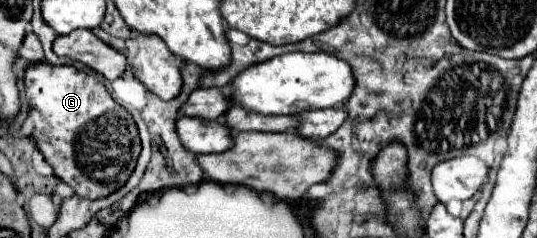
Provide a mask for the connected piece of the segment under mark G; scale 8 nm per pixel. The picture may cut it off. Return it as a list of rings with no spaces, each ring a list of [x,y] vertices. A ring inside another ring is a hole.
[[[41,62],[25,70],[25,88],[31,106],[29,116],[35,124],[33,136],[37,138],[37,148],[51,164],[59,180],[69,184],[77,196],[89,200],[105,198],[125,186],[137,166],[137,158],[141,152],[139,130],[137,124],[133,126],[133,116],[109,96],[107,88],[101,80],[97,80],[97,76],[85,74],[75,66],[49,66],[47,62]]]

